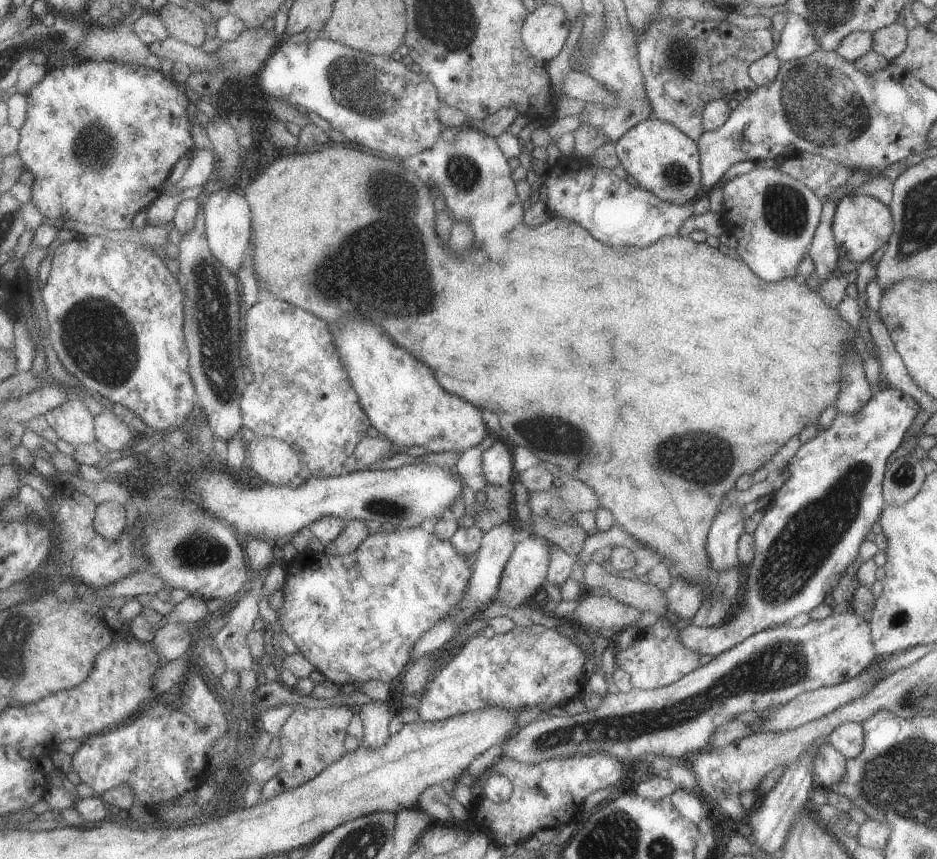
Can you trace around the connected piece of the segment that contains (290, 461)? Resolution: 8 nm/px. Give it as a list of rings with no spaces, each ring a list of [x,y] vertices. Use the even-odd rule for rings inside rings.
[[[274,436],[258,437],[248,443],[253,470],[265,481],[288,486],[302,470],[304,462],[290,442]]]

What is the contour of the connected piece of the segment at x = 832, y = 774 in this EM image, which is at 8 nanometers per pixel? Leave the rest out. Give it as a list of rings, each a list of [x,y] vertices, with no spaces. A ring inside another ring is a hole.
[[[829,741],[824,742],[812,760],[818,786],[826,789],[838,784],[846,776],[847,760]]]

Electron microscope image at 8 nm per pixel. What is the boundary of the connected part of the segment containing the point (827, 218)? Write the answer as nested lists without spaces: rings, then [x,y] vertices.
[[[830,198],[823,200],[820,224],[817,226],[808,251],[814,261],[815,271],[820,282],[832,277],[832,272],[838,268],[840,255],[836,248],[834,230],[832,230],[836,207],[837,202],[834,200],[830,200]]]

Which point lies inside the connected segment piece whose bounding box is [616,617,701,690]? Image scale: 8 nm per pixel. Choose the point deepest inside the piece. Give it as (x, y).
(657, 657)

